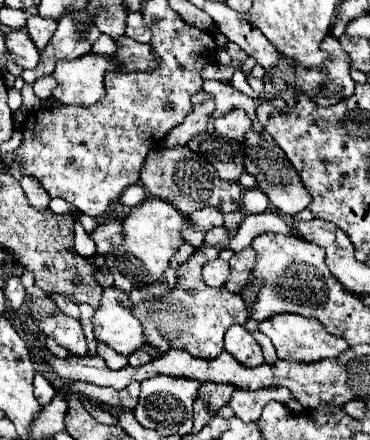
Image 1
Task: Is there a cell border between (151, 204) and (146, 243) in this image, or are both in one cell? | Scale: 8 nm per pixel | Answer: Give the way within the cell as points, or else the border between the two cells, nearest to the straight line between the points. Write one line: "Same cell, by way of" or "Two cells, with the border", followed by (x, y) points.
Same cell, by way of (147, 224)

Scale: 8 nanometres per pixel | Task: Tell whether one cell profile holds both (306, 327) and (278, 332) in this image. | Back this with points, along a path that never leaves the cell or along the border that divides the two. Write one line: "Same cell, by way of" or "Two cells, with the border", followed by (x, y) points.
Same cell, by way of (292, 326)

